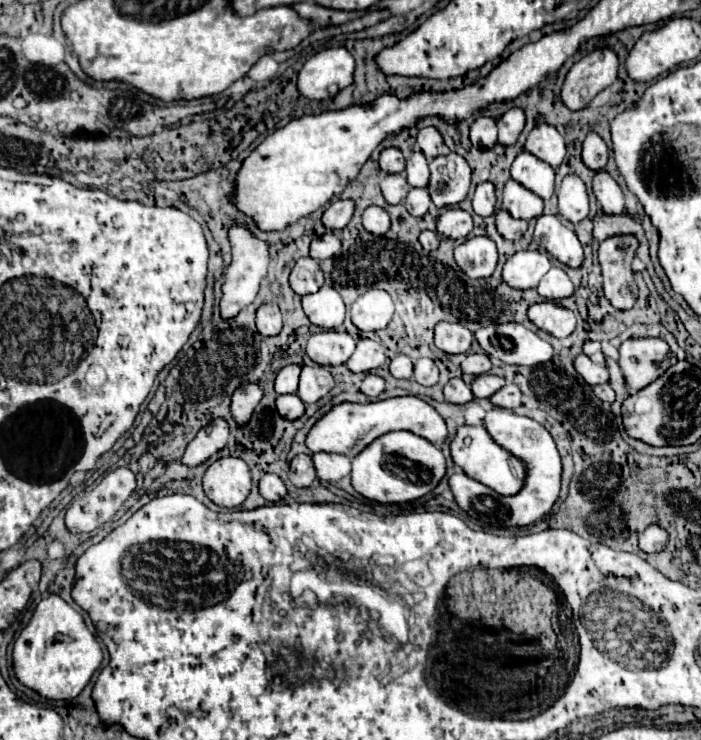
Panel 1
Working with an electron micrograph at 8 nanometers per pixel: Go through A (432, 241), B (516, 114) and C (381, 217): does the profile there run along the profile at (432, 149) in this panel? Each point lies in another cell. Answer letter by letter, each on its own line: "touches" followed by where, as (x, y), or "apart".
A: apart
B: apart
C: apart

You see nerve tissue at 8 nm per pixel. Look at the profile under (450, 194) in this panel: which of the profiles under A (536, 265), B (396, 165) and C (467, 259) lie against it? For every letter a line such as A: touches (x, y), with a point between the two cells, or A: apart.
A: apart
B: apart
C: apart

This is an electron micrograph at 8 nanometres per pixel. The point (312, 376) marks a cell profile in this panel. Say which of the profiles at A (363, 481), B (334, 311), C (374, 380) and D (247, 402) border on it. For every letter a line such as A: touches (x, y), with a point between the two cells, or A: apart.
A: apart
B: apart
C: apart
D: apart

